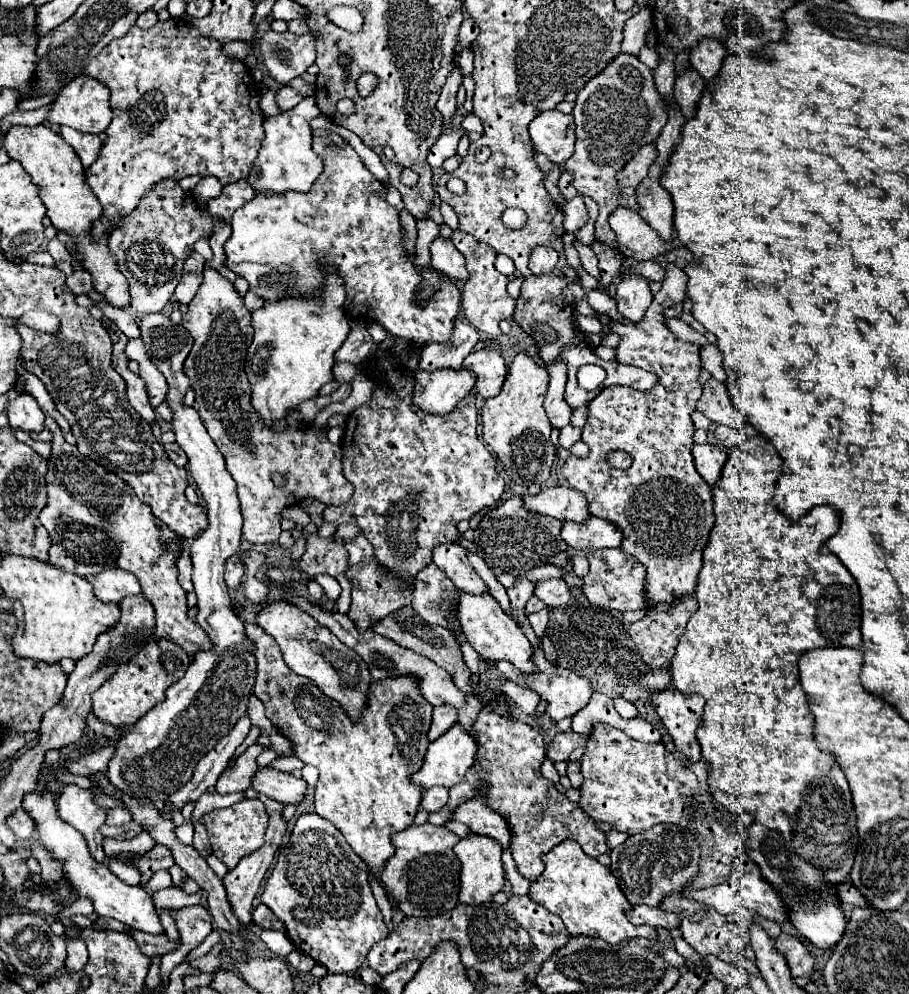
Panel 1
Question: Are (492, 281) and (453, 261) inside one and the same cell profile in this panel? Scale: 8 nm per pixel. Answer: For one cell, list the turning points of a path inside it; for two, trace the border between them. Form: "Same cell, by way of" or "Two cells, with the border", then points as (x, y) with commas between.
Two cells, with the border (451, 239), (456, 249), (459, 249), (460, 253), (465, 257), (466, 269), (469, 273), (468, 280), (465, 282)

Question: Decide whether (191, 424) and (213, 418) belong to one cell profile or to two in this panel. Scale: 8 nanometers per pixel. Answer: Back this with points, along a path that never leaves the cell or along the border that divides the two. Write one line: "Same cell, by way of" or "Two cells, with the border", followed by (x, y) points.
Two cells, with the border (193, 406), (202, 418), (208, 435), (216, 444), (218, 451), (224, 456), (226, 469), (237, 483), (236, 491), (238, 494)

